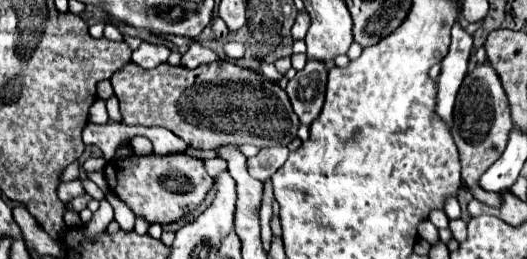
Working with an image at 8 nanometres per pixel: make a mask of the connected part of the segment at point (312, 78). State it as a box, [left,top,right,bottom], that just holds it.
[286,59,326,125]

